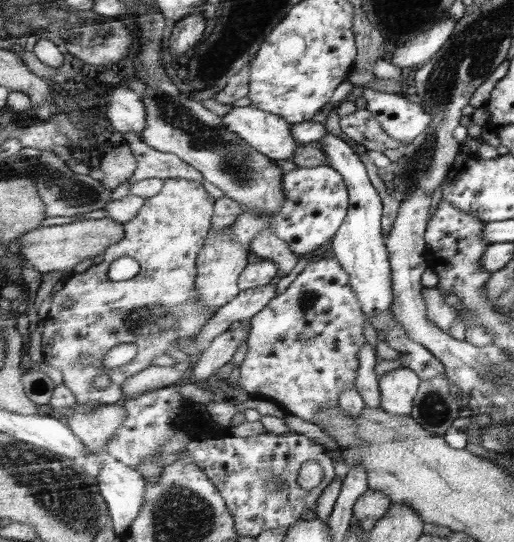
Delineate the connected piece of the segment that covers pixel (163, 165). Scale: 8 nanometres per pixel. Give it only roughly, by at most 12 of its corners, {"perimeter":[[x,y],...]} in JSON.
{"perimeter":[[134,132],[124,141],[139,164],[109,202],[126,198],[141,180],[204,176],[182,158],[151,148]]}

